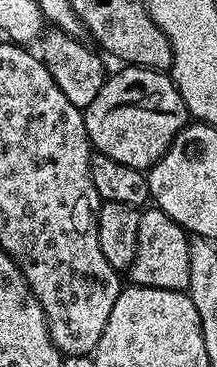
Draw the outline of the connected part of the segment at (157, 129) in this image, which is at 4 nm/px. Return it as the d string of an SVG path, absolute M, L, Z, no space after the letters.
M130 65L120 68L117 74L109 73L102 92L94 96L82 113L93 151L141 172L151 170L190 118L178 88L167 73Z

